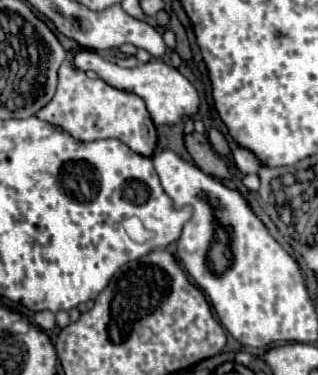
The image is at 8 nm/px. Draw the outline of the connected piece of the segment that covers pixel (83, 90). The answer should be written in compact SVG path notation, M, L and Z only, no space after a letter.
M67 61L59 67L59 83L53 99L37 113L37 117L63 127L77 141L119 139L143 157L153 157L157 149L157 129L141 97L115 89L101 79L89 79Z

